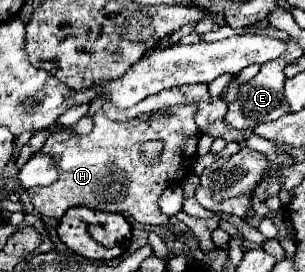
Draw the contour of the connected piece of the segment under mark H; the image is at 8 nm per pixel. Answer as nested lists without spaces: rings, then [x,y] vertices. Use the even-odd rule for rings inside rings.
[[[197,104],[187,106],[167,106],[159,116],[149,122],[129,120],[129,122],[111,122],[103,116],[103,112],[95,112],[93,130],[89,134],[67,134],[65,138],[57,138],[57,132],[51,134],[43,152],[55,160],[59,178],[51,186],[31,188],[29,200],[35,210],[49,218],[61,218],[67,208],[85,206],[101,212],[117,212],[131,216],[135,222],[145,226],[165,226],[169,216],[159,210],[159,198],[165,188],[177,186],[187,174],[193,172],[193,160],[197,154],[197,142],[201,132],[197,132],[197,124],[193,120]],[[147,140],[163,140],[165,148],[155,166],[147,166],[143,162],[141,144]],[[119,170],[123,170],[123,179],[119,180]]]

